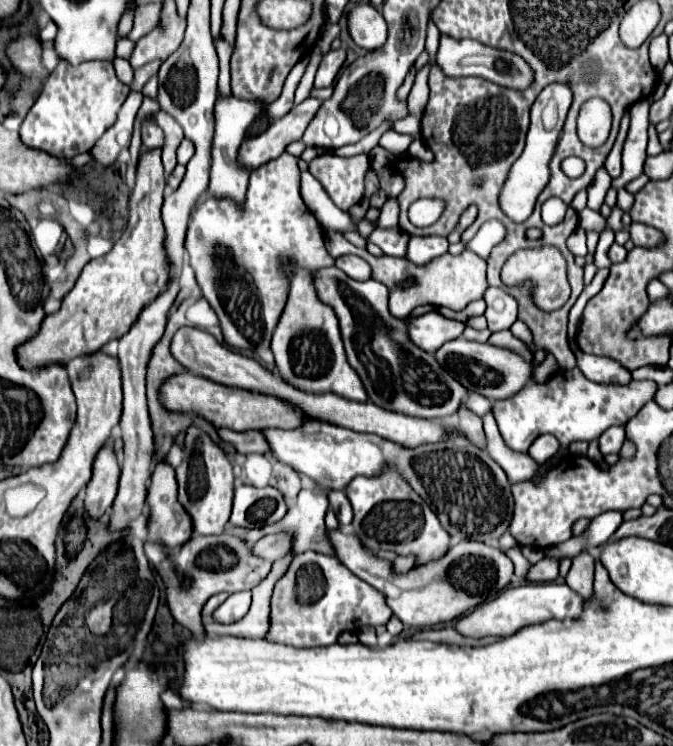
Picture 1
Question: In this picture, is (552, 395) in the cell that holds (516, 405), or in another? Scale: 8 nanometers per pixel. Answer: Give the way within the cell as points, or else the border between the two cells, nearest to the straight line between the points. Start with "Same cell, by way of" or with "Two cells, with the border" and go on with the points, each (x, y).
Same cell, by way of (534, 397)

